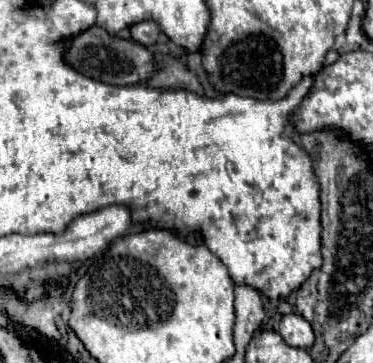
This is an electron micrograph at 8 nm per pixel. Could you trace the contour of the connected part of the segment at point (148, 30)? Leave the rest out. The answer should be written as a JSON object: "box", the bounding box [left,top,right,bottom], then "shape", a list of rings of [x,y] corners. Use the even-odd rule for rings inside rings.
{"box":[130,22,160,46],"shape":[[[140,22],[130,28],[130,36],[142,46],[152,46],[160,36],[160,28],[156,22]]]}

